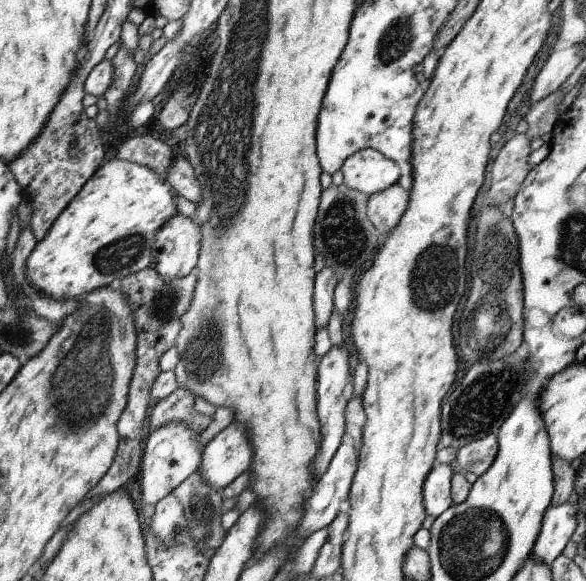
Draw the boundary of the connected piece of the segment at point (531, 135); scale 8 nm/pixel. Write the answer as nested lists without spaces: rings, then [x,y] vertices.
[[[557,90],[551,93],[545,99],[531,105],[529,112],[525,116],[528,130],[525,135],[527,139],[535,139],[535,137],[548,138],[554,128],[558,113],[555,109],[562,103],[563,97],[561,92]]]

